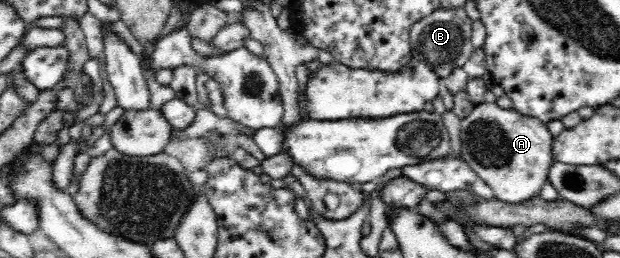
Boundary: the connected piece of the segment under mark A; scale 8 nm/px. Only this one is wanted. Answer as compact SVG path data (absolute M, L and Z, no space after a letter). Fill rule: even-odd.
M497 103L474 106L469 117L461 119L461 155L494 191L495 198L509 203L521 203L539 196L541 187L547 183L554 161L554 135L547 124L535 117L519 114L515 109L501 109Z

